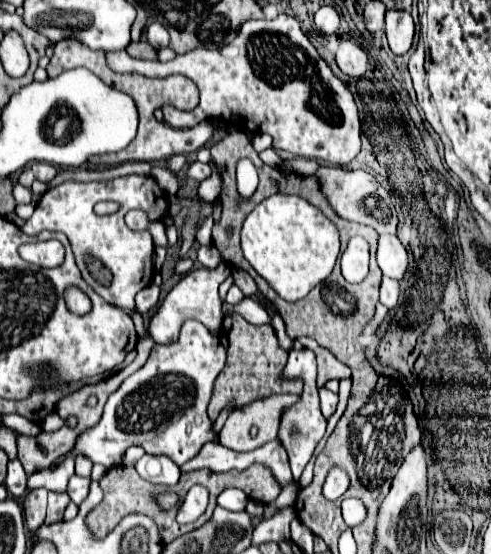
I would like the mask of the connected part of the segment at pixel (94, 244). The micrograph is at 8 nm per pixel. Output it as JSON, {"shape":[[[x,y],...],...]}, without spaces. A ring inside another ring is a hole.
{"shape":[[[125,175],[117,177],[111,181],[93,181],[93,183],[83,183],[83,181],[63,181],[61,185],[49,189],[43,199],[37,203],[35,213],[31,219],[25,221],[21,227],[27,235],[39,235],[39,231],[61,231],[67,235],[75,261],[87,279],[87,283],[111,305],[133,313],[135,311],[135,295],[149,285],[149,279],[153,273],[151,265],[151,255],[153,255],[153,239],[147,231],[131,231],[125,225],[125,215],[131,209],[143,209],[151,221],[161,221],[167,213],[167,197],[165,191],[157,185],[157,181],[149,175]],[[99,201],[115,201],[121,203],[121,209],[113,215],[97,215],[93,207]],[[93,257],[99,259],[109,271],[111,271],[111,283],[103,285],[95,281],[87,269],[85,259]]]}

